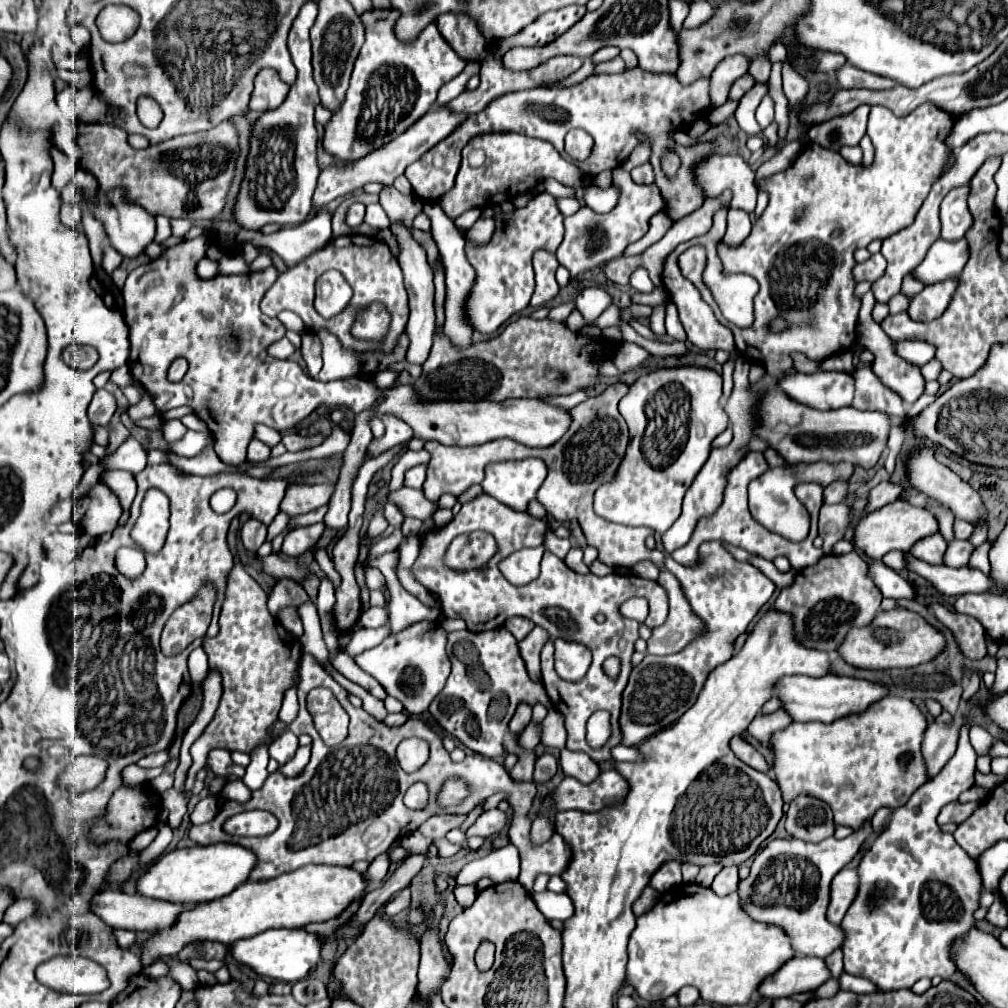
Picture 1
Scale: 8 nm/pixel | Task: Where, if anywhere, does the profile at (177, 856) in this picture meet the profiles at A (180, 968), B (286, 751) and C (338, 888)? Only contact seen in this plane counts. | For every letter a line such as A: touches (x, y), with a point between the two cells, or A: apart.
A: apart
B: apart
C: touches (223, 896)

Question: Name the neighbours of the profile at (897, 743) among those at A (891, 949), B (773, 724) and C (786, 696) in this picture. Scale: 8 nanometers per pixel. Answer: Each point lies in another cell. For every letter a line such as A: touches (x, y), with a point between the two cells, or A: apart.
A: touches (912, 795)
B: touches (776, 733)
C: touches (842, 717)

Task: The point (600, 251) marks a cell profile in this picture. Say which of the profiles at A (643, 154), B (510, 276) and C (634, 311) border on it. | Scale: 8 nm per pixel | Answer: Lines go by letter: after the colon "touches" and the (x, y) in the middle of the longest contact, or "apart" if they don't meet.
A: touches (625, 169)
B: touches (563, 235)
C: apart

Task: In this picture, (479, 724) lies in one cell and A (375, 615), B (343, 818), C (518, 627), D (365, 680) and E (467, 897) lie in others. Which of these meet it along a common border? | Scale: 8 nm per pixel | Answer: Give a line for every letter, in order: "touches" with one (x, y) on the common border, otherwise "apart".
A: apart
B: touches (486, 757)
C: touches (511, 633)
D: apart
E: apart

